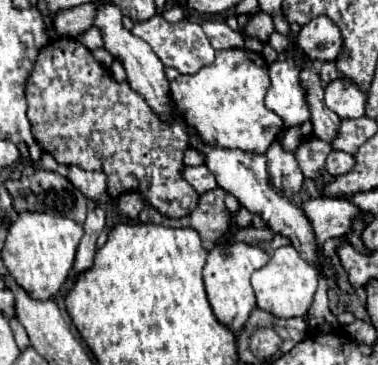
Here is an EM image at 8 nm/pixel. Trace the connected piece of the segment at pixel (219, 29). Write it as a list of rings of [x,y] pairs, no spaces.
[[[206,22],[202,24],[202,30],[206,32],[210,44],[214,50],[224,50],[224,48],[242,48],[244,40],[240,32],[230,30],[222,22]]]

